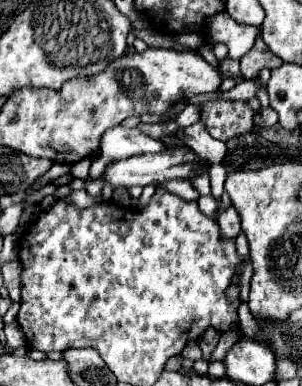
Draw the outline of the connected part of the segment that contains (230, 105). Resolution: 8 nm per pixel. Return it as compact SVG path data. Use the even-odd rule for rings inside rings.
M207 101L201 103L201 107L201 121L215 139L227 143L229 139L241 139L255 129L255 113L245 101Z

